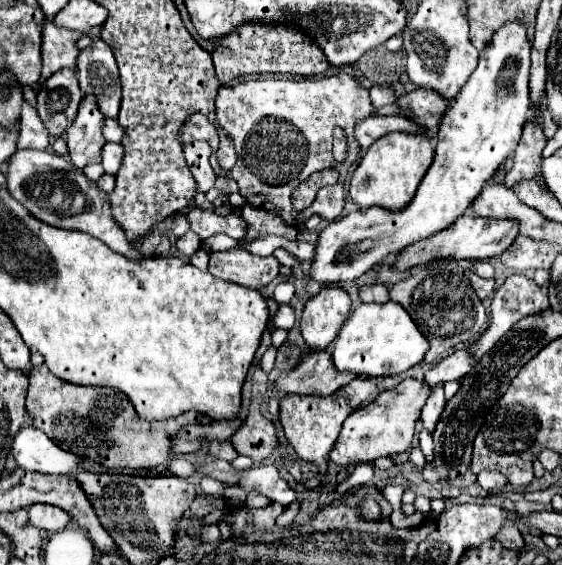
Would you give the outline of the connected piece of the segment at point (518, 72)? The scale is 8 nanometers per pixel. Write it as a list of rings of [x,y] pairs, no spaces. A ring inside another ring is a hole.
[[[520,20],[506,22],[498,32],[494,32],[490,44],[480,52],[480,60],[470,80],[464,84],[462,92],[450,102],[440,130],[438,130],[438,146],[432,166],[428,168],[420,188],[416,190],[414,200],[402,212],[388,212],[384,208],[366,208],[356,210],[344,218],[330,222],[316,240],[316,250],[312,258],[312,268],[308,278],[318,284],[336,284],[346,280],[360,278],[366,270],[380,264],[382,260],[396,256],[404,246],[414,244],[422,238],[428,238],[444,228],[448,228],[458,216],[466,212],[470,202],[478,196],[484,184],[494,176],[496,168],[514,154],[514,148],[522,136],[522,128],[528,118],[528,72],[530,72],[530,48],[532,42],[528,38],[526,26]]]

